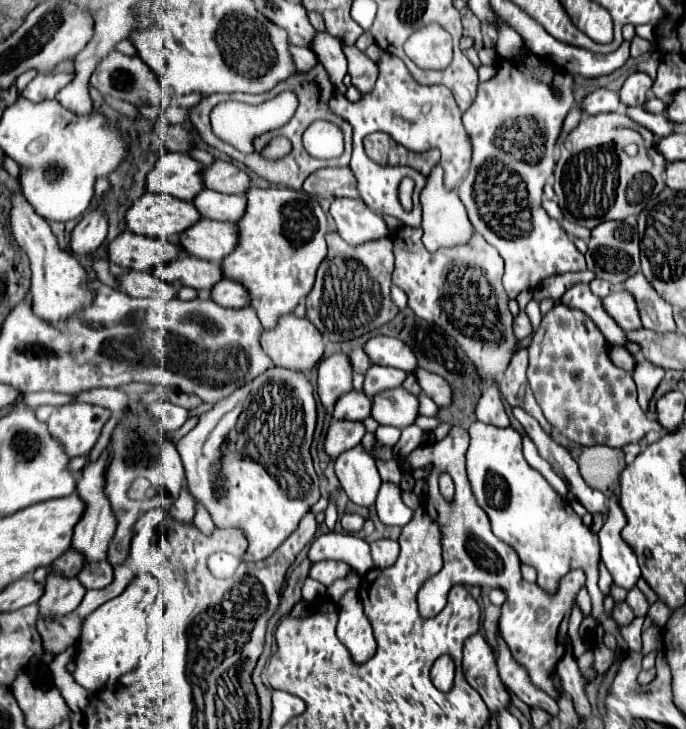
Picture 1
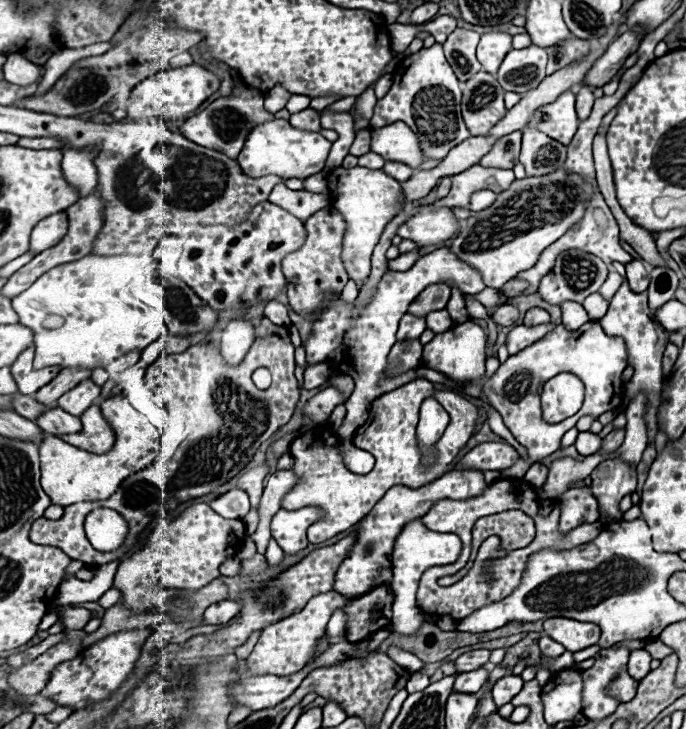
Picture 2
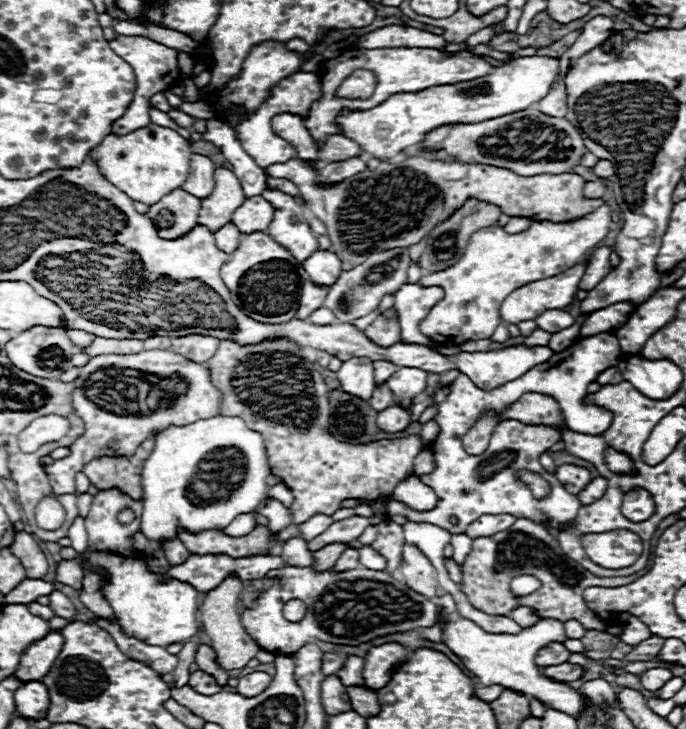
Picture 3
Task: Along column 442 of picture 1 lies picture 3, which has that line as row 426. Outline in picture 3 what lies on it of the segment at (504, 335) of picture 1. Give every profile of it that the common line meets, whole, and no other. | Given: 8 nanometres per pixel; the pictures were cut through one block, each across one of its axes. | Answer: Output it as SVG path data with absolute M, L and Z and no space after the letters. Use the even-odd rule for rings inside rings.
M276 338L254 346L222 340L206 368L222 394L220 416L238 416L262 434L270 454L270 472L294 494L292 516L296 524L318 512L334 514L346 498L376 500L394 490L422 450L418 436L368 444L336 440L330 434L328 386L318 372L318 364L302 358L300 346L292 340Z

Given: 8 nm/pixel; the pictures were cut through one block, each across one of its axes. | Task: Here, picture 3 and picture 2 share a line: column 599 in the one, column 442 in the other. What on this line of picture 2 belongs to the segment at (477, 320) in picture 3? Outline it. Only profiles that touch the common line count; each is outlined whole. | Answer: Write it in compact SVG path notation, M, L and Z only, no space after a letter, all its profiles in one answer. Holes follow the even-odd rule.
M422 208L416 216L412 216L406 224L398 228L398 236L416 242L418 248L424 248L454 238L458 230L460 224L450 208L438 208L438 210Z

